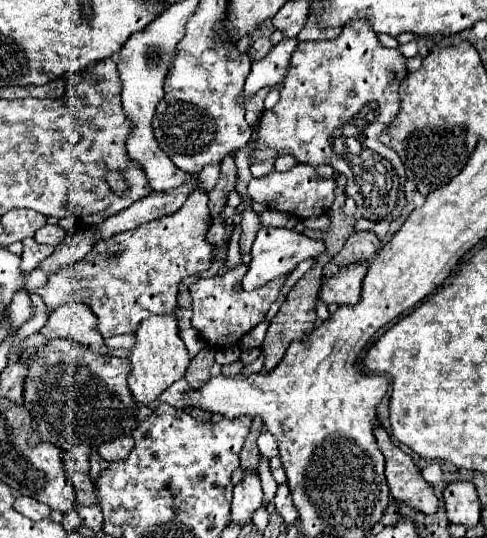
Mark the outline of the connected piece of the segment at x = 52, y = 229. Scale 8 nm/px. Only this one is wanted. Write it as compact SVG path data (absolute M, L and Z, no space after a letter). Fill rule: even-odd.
M46 224L42 226L36 234L34 240L40 244L52 244L52 246L60 246L64 240L64 230L58 224Z

